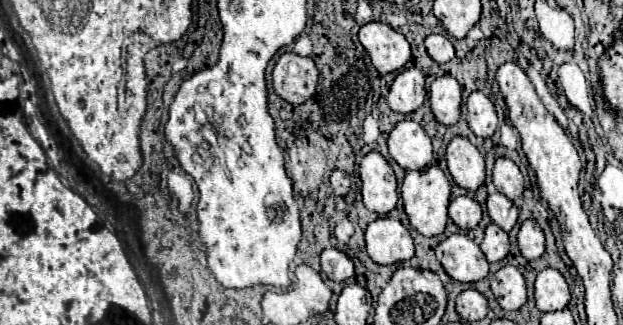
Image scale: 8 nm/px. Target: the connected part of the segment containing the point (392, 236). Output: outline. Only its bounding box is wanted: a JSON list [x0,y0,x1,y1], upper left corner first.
[365,216,415,266]

